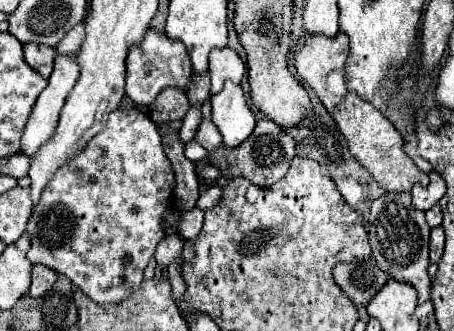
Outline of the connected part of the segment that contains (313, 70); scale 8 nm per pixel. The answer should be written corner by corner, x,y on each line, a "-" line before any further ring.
341,32
335,38
307,36
305,44
295,50
293,64
301,80
315,90
327,112
337,122
355,160
359,160
361,166
365,166
371,172
371,176
381,188
385,188
387,192
411,192
411,186
415,182
427,186
429,176
423,174
413,164
413,160
403,152
403,138
395,130
395,126
375,106
363,102
355,92
347,88
345,84
347,54
349,54
349,38

